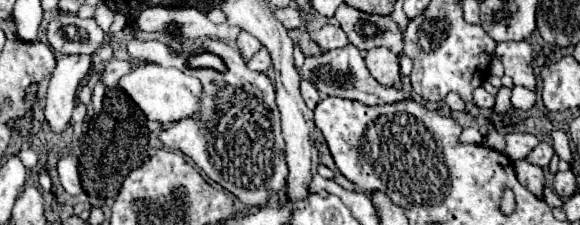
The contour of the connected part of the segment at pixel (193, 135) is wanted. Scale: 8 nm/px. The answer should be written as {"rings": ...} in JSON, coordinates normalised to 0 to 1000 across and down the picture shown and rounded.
{"rings":[[[228,178],[221,240],[234,267],[255,267],[276,293],[300,293],[317,329],[338,338],[348,364],[345,524],[314,524],[293,569],[276,587],[276,631],[293,667],[310,667],[338,720],[352,773],[400,853],[424,916],[459,916],[466,871],[493,836],[497,738],[490,711],[490,613],[483,560],[483,498],[472,444],[472,391],[459,329],[438,320],[424,293],[414,231],[383,187],[355,178],[341,222],[379,249],[390,284],[390,320],[362,302],[324,302],[324,240],[293,236],[291,213],[272,178]]]}

